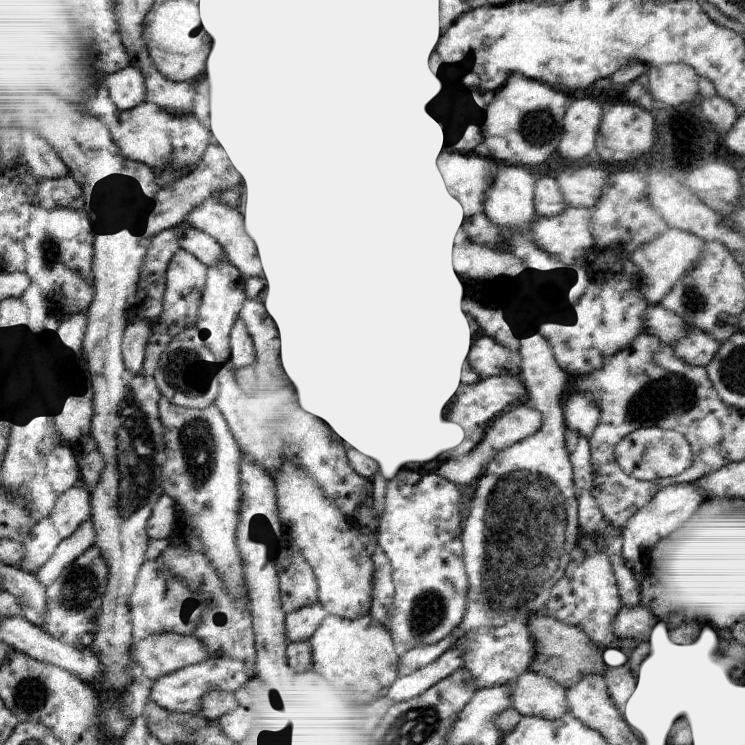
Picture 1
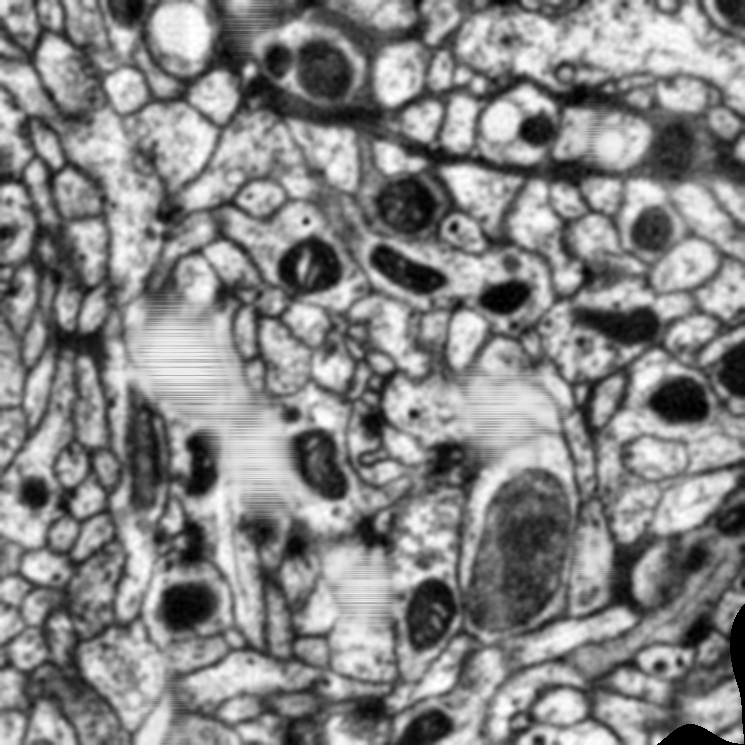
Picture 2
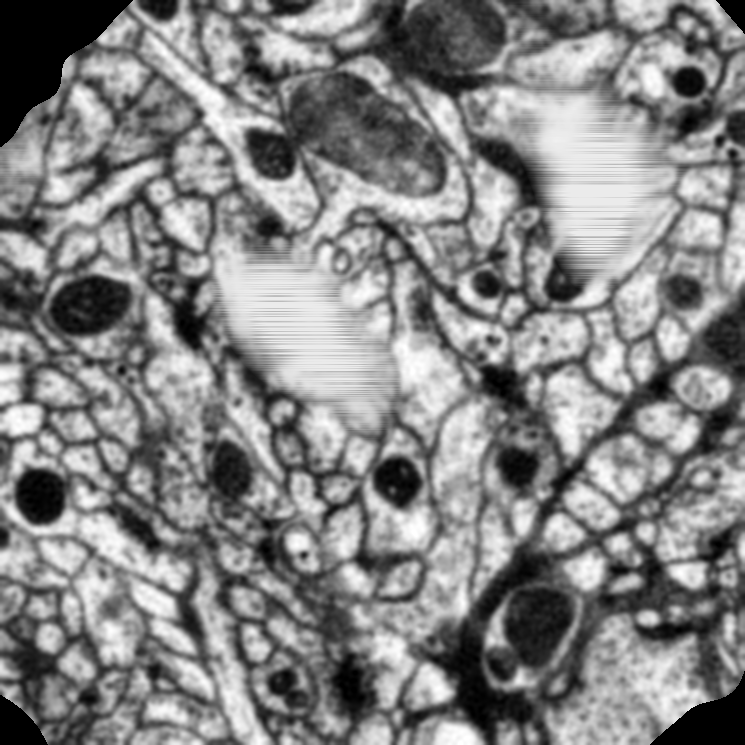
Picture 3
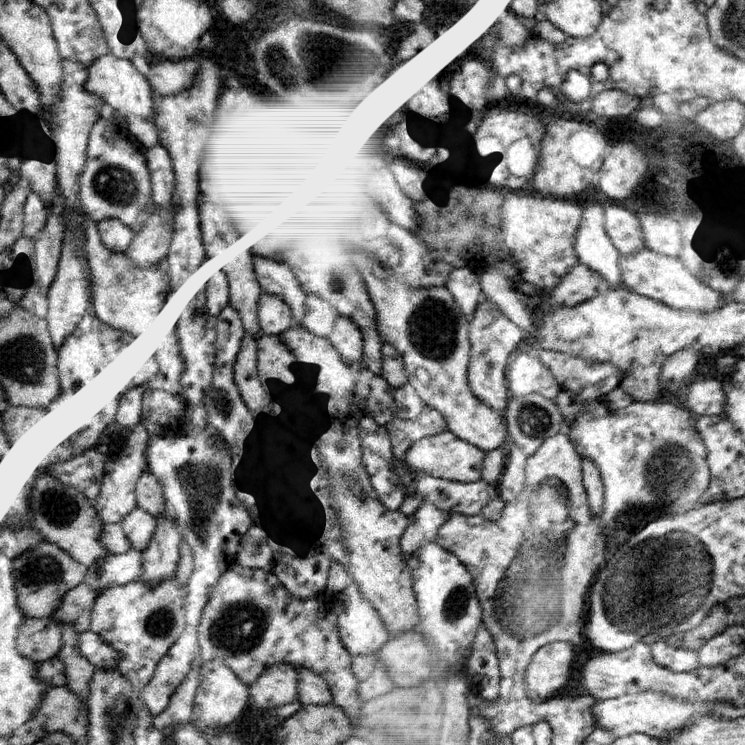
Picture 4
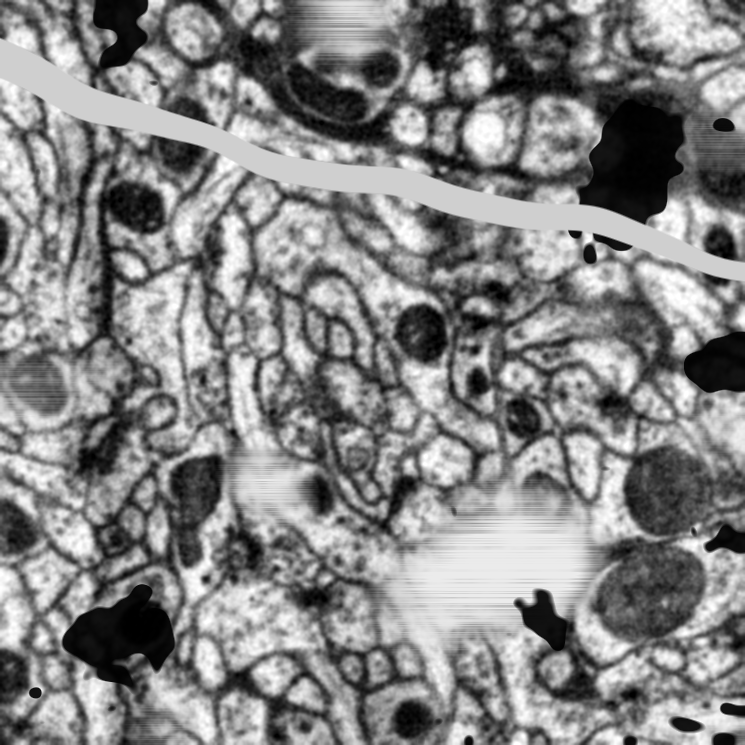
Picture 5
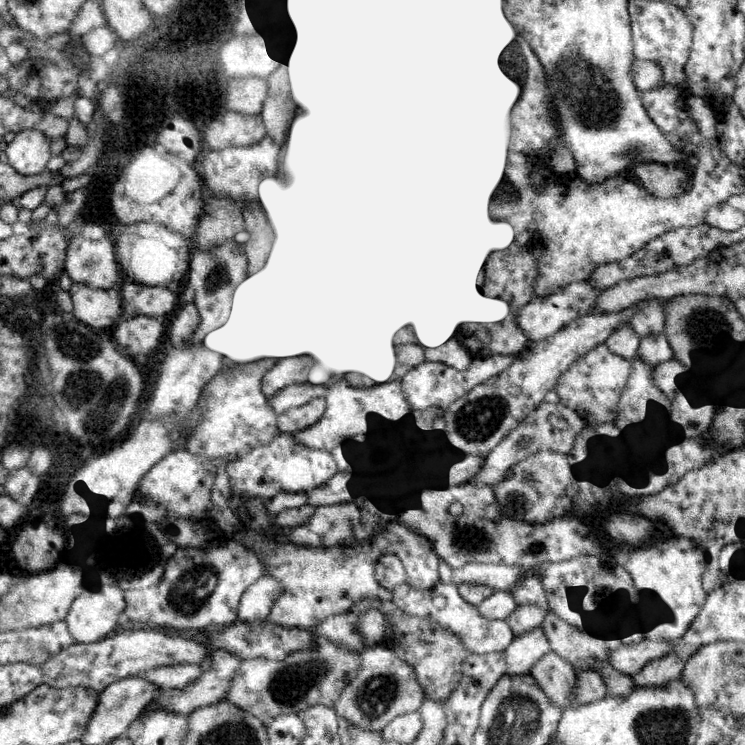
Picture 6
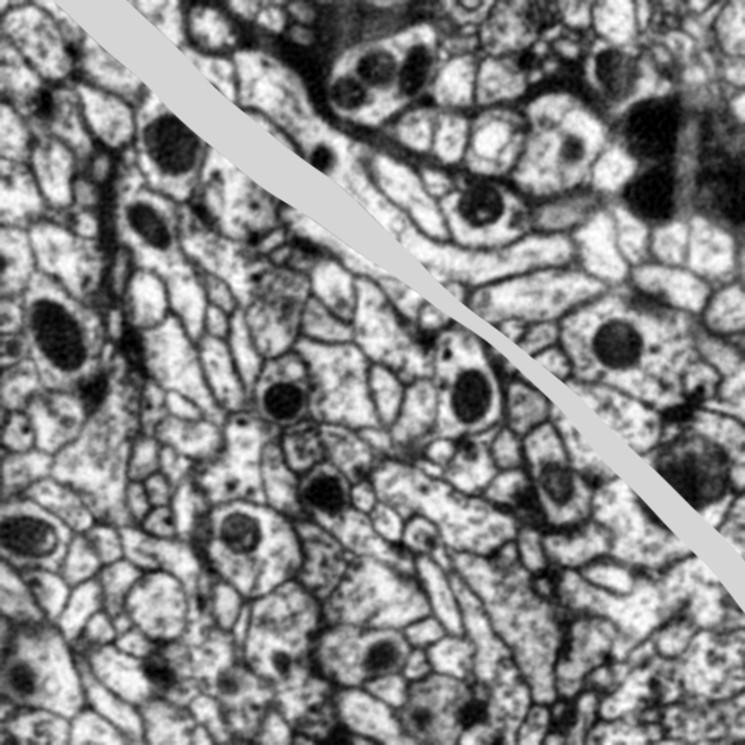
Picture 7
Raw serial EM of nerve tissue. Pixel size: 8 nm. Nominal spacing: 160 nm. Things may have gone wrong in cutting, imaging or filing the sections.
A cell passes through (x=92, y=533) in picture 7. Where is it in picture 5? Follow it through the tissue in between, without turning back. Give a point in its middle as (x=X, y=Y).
(x=74, y=536)

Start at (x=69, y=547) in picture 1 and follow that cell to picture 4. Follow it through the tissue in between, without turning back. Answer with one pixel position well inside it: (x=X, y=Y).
(x=139, y=526)

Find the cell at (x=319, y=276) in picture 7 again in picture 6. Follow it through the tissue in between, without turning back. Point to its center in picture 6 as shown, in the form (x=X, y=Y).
(x=293, y=394)

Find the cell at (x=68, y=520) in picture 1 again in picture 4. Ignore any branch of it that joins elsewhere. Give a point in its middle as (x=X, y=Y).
(x=118, y=494)

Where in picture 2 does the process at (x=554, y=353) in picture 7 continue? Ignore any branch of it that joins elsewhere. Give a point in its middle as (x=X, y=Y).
(x=503, y=359)

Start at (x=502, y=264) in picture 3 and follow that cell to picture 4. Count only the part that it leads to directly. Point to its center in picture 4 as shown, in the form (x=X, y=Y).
(x=589, y=382)

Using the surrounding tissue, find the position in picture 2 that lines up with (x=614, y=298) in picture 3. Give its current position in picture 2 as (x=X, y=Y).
(x=605, y=272)

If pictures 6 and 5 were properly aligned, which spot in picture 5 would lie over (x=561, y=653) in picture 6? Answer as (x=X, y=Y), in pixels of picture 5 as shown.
(x=93, y=578)

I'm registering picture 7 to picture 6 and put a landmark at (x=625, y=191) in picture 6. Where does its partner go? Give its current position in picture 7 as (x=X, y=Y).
(x=551, y=631)

